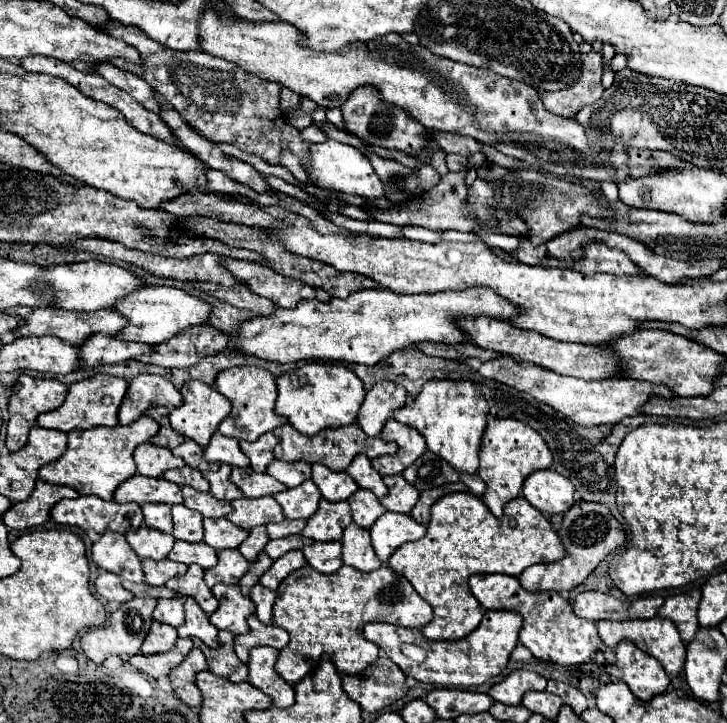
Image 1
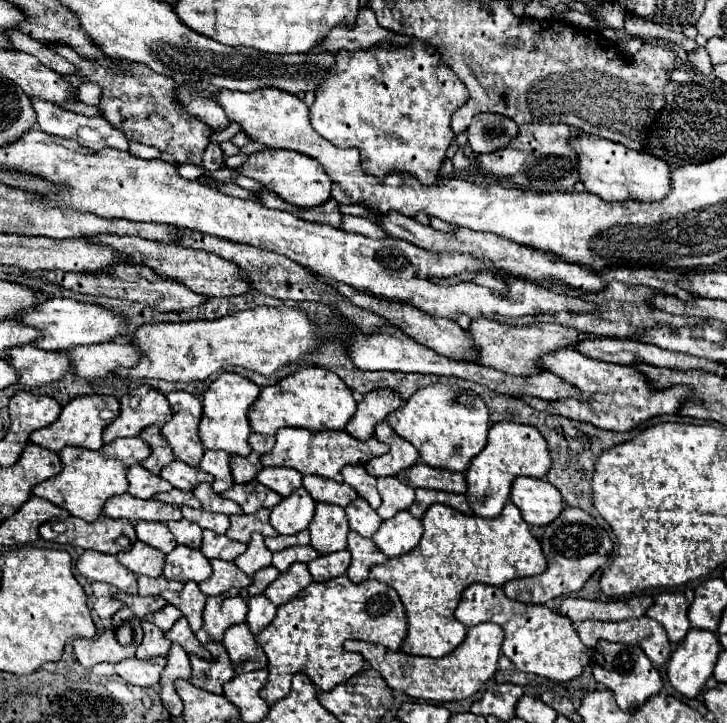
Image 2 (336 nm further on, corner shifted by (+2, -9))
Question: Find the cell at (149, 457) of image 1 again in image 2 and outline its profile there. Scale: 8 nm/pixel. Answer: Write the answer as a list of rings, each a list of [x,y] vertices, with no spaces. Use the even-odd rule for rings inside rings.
[[[135,464],[129,468],[127,472],[127,480],[129,480],[129,494],[133,494],[135,498],[153,498],[157,492],[169,492],[173,486],[163,480],[161,476],[147,472],[147,468]]]

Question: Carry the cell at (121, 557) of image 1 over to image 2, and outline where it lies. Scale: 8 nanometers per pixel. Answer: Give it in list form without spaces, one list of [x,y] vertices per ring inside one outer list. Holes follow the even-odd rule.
[[[85,550],[77,560],[77,570],[91,582],[109,582],[121,592],[137,594],[137,576],[111,554]]]

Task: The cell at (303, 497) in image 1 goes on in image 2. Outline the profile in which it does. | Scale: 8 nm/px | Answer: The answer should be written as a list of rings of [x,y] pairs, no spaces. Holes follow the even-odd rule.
[[[297,488],[291,496],[283,498],[271,508],[271,526],[279,534],[297,534],[305,530],[315,514],[315,502],[305,488]]]

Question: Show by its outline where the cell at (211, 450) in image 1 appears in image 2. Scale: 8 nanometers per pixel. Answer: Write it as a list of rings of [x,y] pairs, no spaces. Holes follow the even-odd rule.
[[[205,450],[203,458],[201,458],[201,464],[199,468],[203,472],[209,472],[215,476],[213,480],[213,488],[215,492],[223,492],[227,488],[231,488],[235,482],[233,482],[233,476],[231,476],[231,468],[229,468],[229,454],[227,452],[215,452],[215,450]]]

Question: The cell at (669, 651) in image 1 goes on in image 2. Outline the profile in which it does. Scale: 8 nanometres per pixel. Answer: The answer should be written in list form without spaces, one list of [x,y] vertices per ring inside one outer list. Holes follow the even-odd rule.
[[[649,616],[621,620],[621,622],[587,620],[577,626],[577,632],[585,646],[595,646],[599,640],[639,644],[641,650],[649,656],[649,660],[657,666],[667,664],[673,652],[665,628],[657,620],[651,620]]]

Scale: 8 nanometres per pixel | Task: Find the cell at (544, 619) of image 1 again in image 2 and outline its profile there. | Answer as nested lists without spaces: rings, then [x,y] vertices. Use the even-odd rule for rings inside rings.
[[[471,584],[461,596],[455,618],[465,626],[473,626],[479,622],[499,624],[505,630],[501,652],[517,666],[517,670],[539,674],[555,682],[577,678],[591,658],[591,648],[581,642],[569,618],[549,610],[543,604],[521,604],[517,600],[511,600],[497,586]]]

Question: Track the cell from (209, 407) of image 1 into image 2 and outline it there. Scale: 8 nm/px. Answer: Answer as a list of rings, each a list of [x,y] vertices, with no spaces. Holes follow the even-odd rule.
[[[171,392],[167,400],[173,410],[173,418],[163,424],[161,434],[167,438],[173,454],[189,466],[199,466],[203,456],[203,444],[199,438],[201,400],[189,392]]]

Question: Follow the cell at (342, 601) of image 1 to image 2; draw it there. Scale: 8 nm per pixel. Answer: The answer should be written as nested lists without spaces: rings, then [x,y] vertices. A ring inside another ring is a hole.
[[[347,576],[331,578],[327,584],[325,582],[313,582],[305,590],[301,590],[299,596],[291,598],[287,604],[281,604],[277,608],[275,620],[255,636],[257,642],[263,646],[267,658],[269,658],[269,666],[267,666],[269,680],[267,680],[267,686],[261,690],[261,696],[269,704],[275,704],[277,700],[285,698],[289,694],[289,688],[291,688],[291,678],[297,672],[307,674],[321,690],[331,690],[337,684],[349,680],[351,676],[355,676],[357,672],[363,670],[363,662],[365,662],[363,656],[343,650],[343,642],[347,638],[375,642],[375,644],[387,646],[389,650],[399,650],[405,636],[407,636],[405,606],[401,602],[399,594],[393,588],[389,588],[387,584],[383,584],[379,580],[365,580],[361,584],[353,584]]]

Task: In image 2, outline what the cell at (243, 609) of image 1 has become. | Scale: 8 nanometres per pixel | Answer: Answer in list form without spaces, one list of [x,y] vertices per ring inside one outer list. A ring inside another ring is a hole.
[[[229,588],[219,596],[209,596],[203,610],[203,628],[197,632],[201,644],[211,640],[221,642],[229,626],[245,622],[247,602],[239,596],[237,588]]]

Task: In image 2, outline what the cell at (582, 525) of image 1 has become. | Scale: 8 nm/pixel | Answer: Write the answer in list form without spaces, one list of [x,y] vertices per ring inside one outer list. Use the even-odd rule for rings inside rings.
[[[565,508],[561,512],[561,518],[553,520],[543,534],[543,552],[547,558],[547,570],[533,578],[517,578],[503,586],[505,594],[509,598],[515,598],[519,602],[535,602],[545,604],[557,596],[567,596],[571,592],[577,592],[585,586],[585,582],[595,574],[599,568],[603,568],[609,562],[609,556],[613,552],[613,542],[605,528],[597,524],[593,516],[579,508]]]

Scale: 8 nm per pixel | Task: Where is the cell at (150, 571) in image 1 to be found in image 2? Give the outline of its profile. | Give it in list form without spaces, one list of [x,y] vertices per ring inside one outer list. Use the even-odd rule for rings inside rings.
[[[139,576],[139,596],[157,596],[163,590],[179,590],[183,588],[181,582],[167,580],[165,576],[149,578],[149,576]]]

